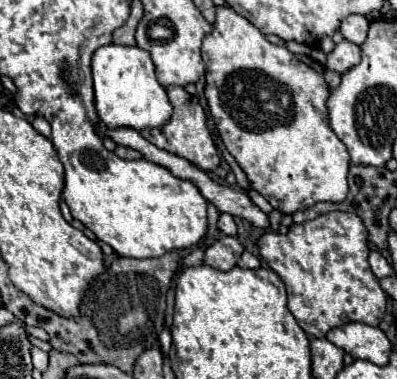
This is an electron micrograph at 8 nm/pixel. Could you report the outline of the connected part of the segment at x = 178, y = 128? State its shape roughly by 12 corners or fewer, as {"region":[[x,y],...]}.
{"region":[[181,86],[167,88],[173,116],[141,130],[151,144],[205,172],[219,152],[205,110]]}

